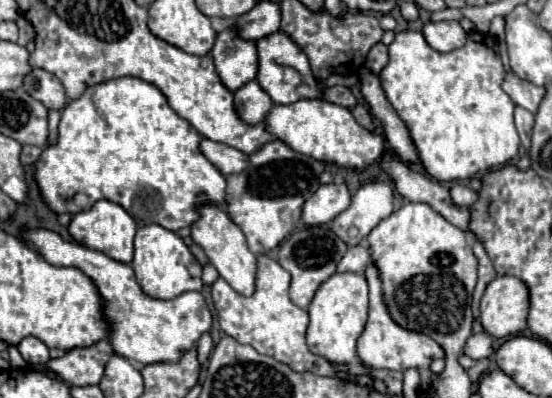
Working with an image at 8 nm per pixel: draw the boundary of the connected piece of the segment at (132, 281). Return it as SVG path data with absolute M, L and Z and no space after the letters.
M26 230L24 240L34 246L54 266L76 266L80 268L100 290L104 300L104 314L112 326L110 344L116 354L134 360L138 364L178 362L182 354L198 348L200 336L210 332L212 316L210 308L200 292L184 292L172 300L158 300L140 290L130 264L116 262L102 252L90 250L80 244L64 242L50 230Z

